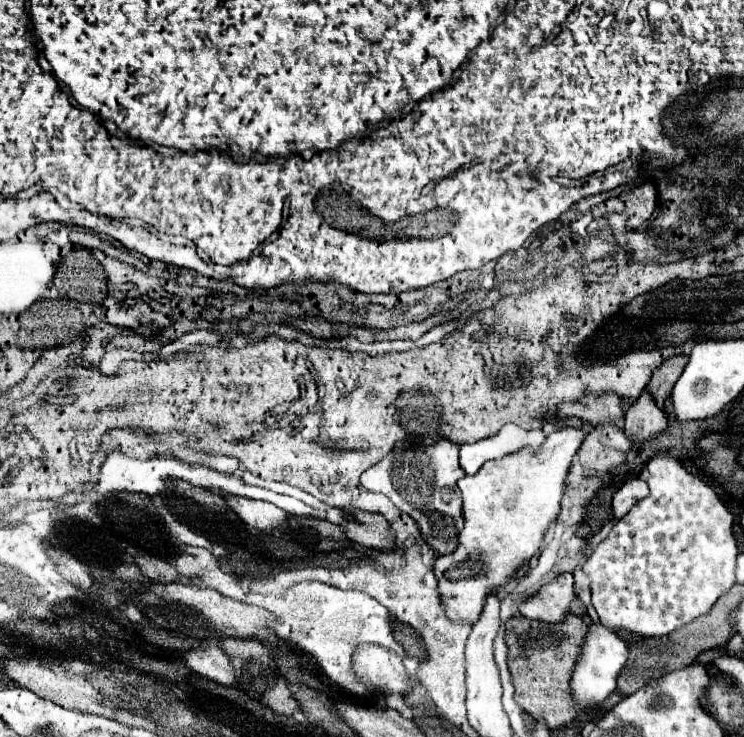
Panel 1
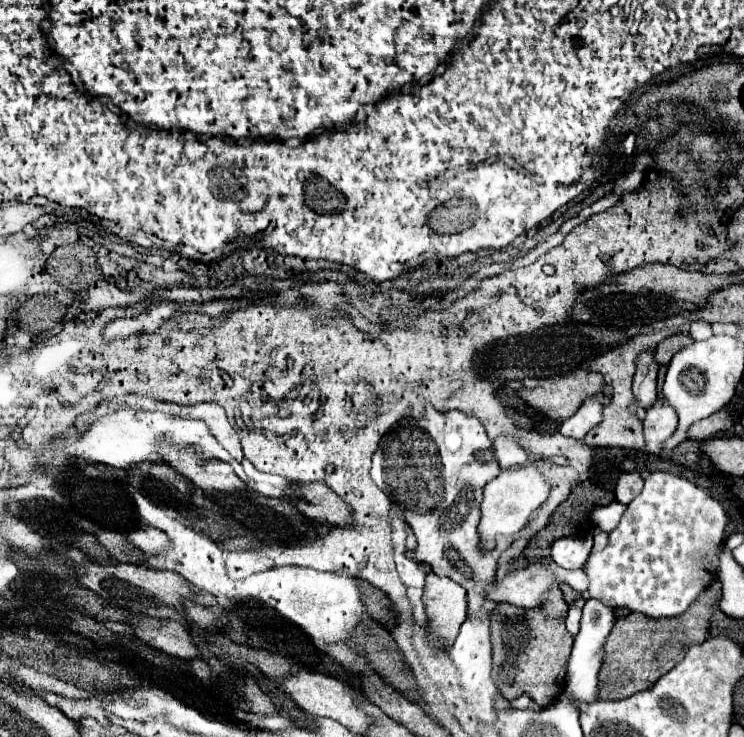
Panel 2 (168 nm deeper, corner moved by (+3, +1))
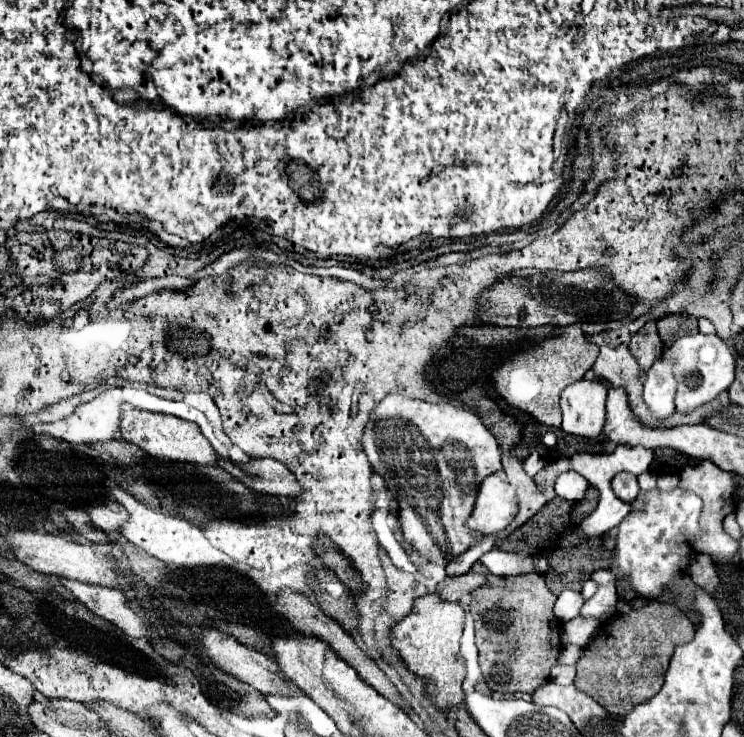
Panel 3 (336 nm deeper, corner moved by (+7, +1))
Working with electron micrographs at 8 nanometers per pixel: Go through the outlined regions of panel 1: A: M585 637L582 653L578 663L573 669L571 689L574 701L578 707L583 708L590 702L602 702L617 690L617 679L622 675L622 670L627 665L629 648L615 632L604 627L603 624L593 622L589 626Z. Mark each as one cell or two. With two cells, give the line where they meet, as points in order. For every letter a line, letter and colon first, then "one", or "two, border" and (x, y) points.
A: one

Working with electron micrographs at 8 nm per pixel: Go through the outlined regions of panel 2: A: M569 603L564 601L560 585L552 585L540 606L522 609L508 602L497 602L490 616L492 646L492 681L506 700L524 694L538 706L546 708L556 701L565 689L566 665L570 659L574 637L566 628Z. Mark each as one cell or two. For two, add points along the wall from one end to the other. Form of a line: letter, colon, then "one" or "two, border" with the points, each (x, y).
A: one

